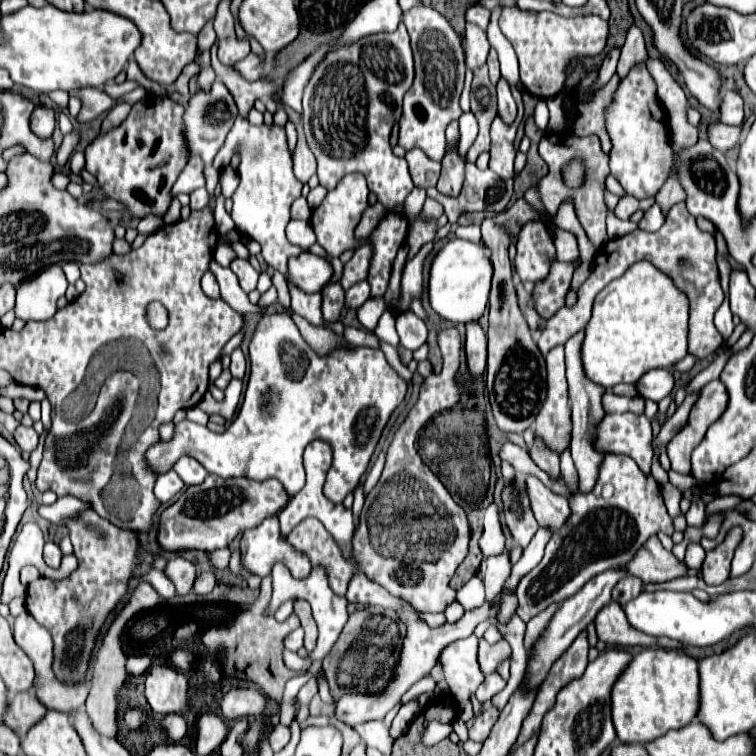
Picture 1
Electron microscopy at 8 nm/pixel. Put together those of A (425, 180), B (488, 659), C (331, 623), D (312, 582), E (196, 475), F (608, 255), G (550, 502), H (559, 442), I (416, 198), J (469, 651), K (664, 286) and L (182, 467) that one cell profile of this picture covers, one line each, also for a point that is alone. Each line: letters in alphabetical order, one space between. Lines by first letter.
A
B
C D
E L
F
G
H
I
J
K

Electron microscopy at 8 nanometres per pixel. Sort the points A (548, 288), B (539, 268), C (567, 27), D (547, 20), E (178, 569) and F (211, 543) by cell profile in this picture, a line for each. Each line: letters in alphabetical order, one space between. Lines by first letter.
A
B
C D
E
F

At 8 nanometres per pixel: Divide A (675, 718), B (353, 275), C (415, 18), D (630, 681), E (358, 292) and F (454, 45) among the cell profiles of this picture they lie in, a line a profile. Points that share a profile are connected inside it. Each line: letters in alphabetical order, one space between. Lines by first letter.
A D
B
C F
E

